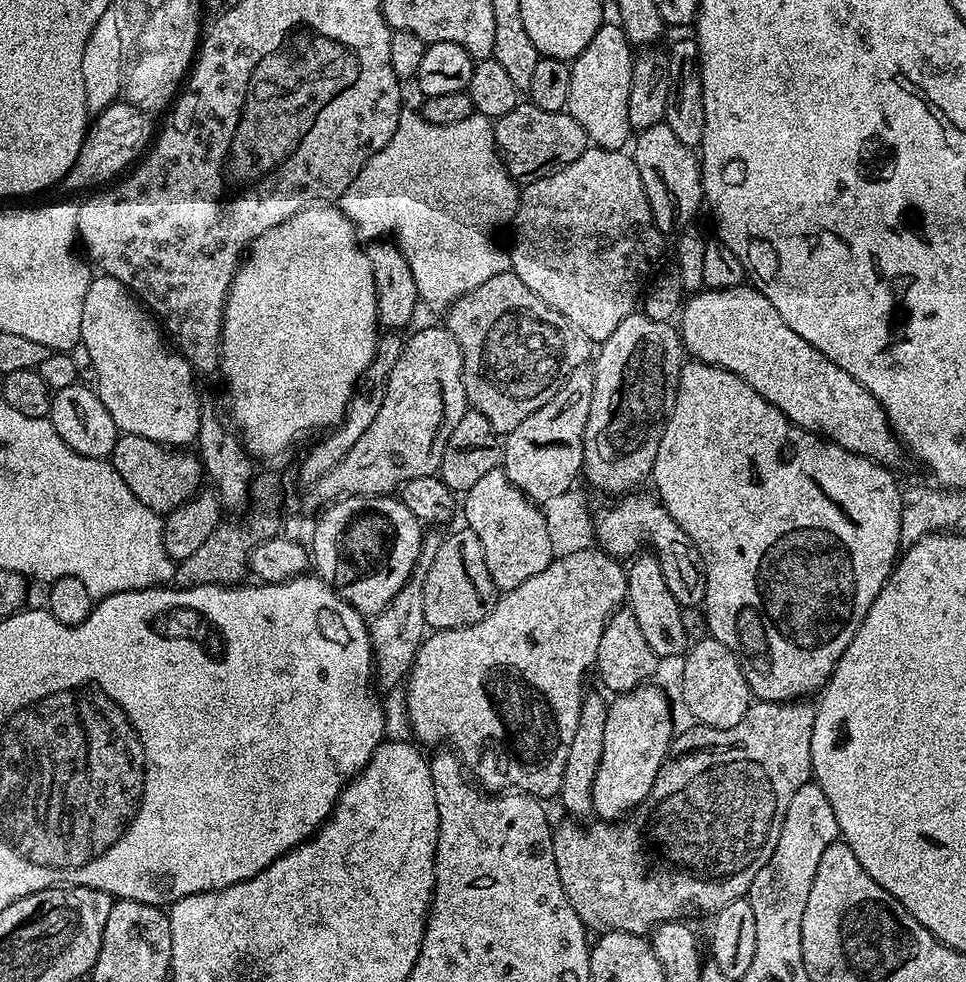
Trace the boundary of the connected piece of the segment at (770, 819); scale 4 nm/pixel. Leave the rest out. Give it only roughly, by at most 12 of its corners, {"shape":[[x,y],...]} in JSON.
{"shape":[[816,704],[673,739],[627,818],[552,833],[585,929],[745,899]]}

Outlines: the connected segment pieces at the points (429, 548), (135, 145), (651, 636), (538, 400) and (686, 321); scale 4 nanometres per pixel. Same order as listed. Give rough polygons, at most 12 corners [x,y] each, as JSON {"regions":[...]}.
{"regions":[[[425,531],[406,586],[367,621],[374,680],[401,683],[429,631],[422,594],[444,536]],[[123,102],[87,125],[62,188],[88,194],[123,177],[154,139]],[[654,554],[627,565],[626,607],[657,658],[683,657],[682,608]],[[510,270],[446,310],[497,434],[594,352]],[[755,286],[689,295],[693,361],[876,463],[902,445],[874,394]]]}

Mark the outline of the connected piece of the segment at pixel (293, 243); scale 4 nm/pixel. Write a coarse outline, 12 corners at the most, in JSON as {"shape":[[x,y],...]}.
{"shape":[[336,206],[266,230],[219,375],[252,458],[340,423],[378,339]]}

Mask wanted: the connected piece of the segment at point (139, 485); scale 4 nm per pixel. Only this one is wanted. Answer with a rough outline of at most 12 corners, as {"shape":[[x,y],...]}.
{"shape":[[117,435],[110,462],[161,514],[201,491],[199,459]]}

